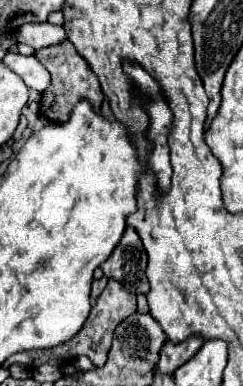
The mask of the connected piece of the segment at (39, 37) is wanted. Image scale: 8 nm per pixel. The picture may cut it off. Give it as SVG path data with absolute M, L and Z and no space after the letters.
M49 22L45 24L23 24L17 32L17 42L29 44L35 50L47 48L47 46L57 46L67 40L63 26L53 26Z

